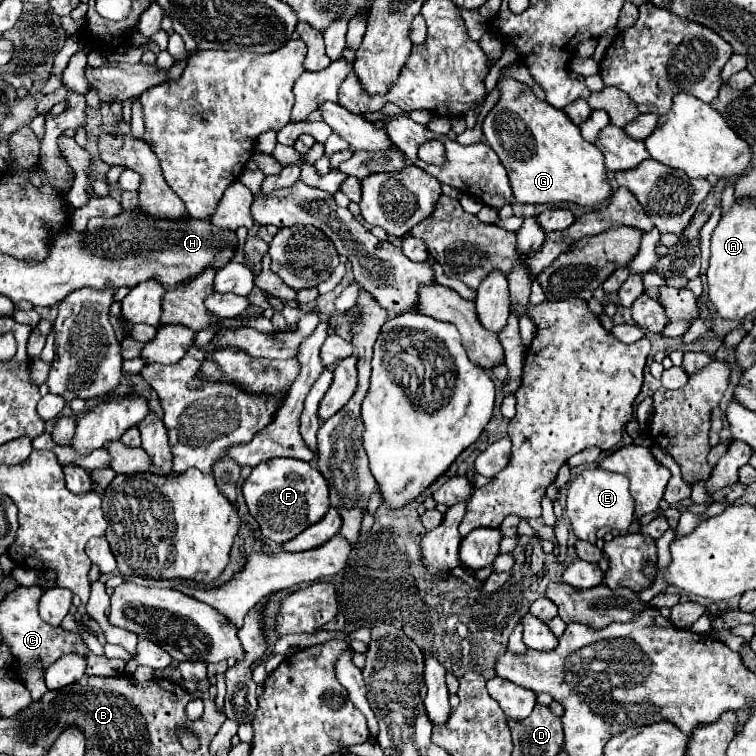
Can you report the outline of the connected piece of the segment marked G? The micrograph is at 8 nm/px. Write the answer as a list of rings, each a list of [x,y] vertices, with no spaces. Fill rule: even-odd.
[[[512,78],[500,80],[502,98],[482,122],[490,148],[508,170],[512,194],[520,204],[572,202],[582,208],[596,208],[612,196],[602,152],[580,136],[576,124],[548,102],[540,102],[526,84]]]

